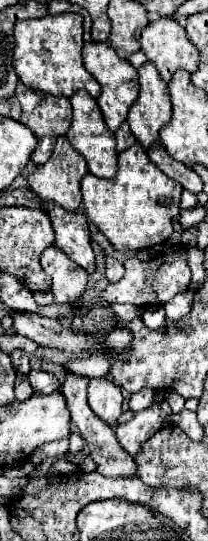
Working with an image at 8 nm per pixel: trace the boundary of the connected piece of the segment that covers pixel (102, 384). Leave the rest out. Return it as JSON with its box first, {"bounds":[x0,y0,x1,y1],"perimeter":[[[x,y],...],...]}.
{"bounds":[88,377,122,425],"perimeter":[[[106,377],[90,379],[88,385],[88,403],[92,411],[106,421],[108,425],[116,425],[116,419],[122,413],[122,393],[120,387],[108,381]]]}

